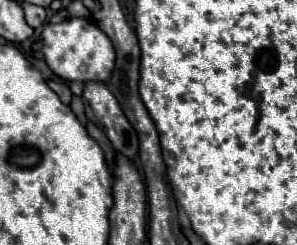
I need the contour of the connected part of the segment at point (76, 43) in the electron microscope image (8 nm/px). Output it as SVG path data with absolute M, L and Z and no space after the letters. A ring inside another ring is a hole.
M68 18L66 22L60 24L44 24L42 34L40 34L40 42L42 42L42 54L46 64L50 66L50 70L72 82L108 82L114 70L114 48L112 42L108 40L108 36L104 36L104 32L88 18Z

